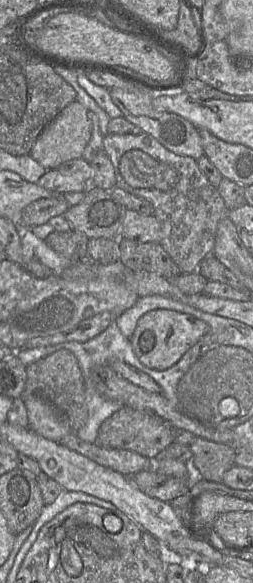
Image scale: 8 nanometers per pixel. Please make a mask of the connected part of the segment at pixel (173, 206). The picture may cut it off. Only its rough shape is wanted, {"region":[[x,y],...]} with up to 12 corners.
{"region":[[108,133],[116,186],[152,204],[160,244],[196,272],[229,212],[196,160]]}

